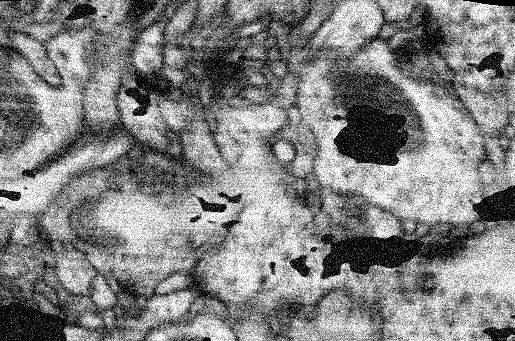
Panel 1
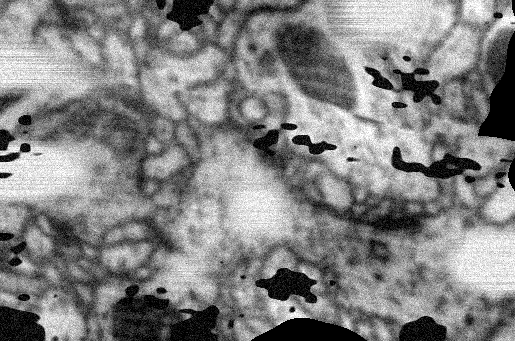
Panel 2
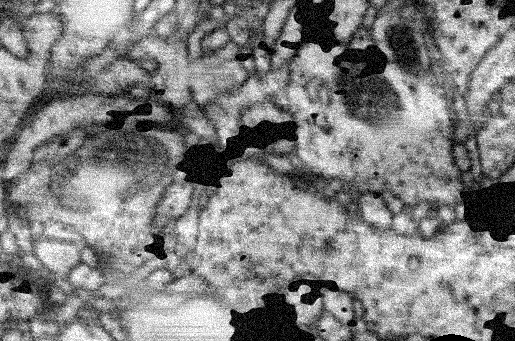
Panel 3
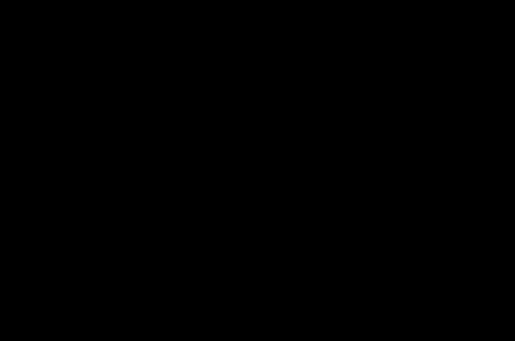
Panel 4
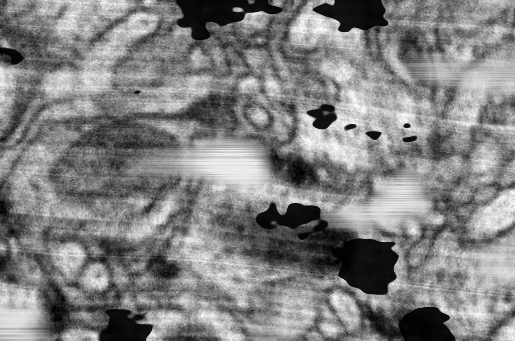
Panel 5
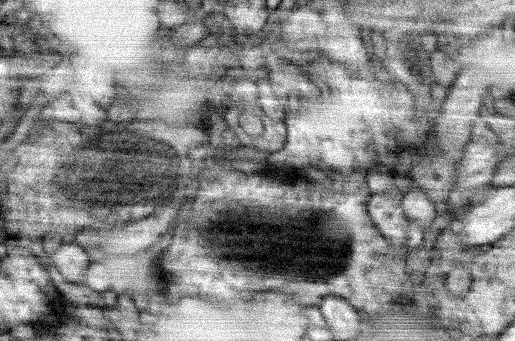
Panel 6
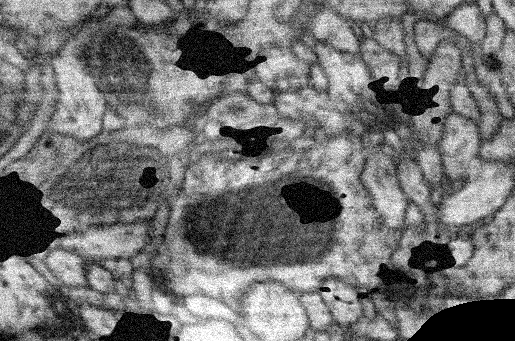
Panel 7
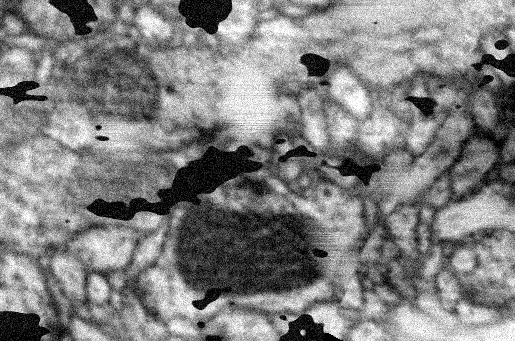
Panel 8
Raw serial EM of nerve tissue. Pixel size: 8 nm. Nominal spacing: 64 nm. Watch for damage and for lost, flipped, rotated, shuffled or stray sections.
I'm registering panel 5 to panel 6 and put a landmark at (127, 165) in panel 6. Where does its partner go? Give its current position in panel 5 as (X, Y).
(128, 158)

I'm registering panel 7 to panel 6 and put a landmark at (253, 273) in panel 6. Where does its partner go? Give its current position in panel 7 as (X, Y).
(252, 263)

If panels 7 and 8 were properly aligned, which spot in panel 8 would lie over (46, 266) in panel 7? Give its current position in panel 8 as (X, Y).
(49, 268)

